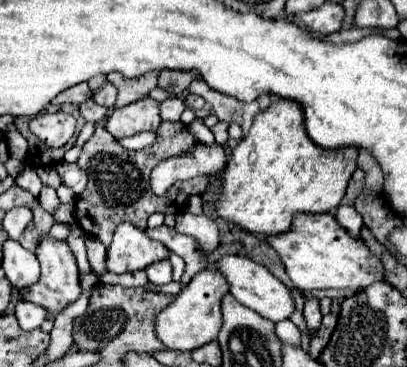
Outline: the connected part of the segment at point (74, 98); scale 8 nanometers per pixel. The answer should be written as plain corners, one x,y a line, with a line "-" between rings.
80,83
80,85
74,85
74,87
66,89
64,93
56,95
54,105
62,105
62,103
76,103
78,105
78,103
90,99
90,97
92,97
92,93
88,89
88,83

